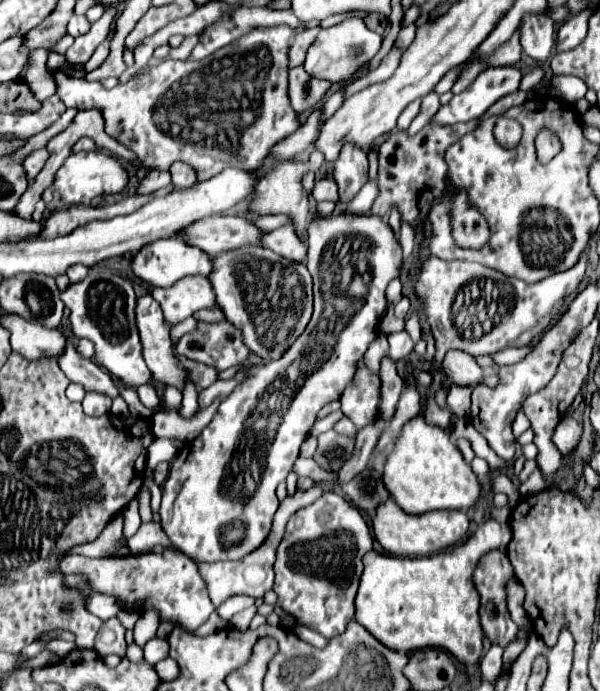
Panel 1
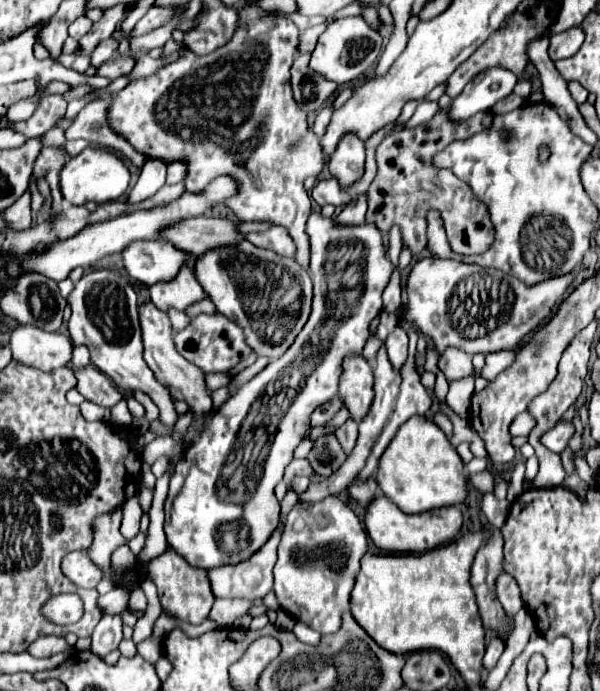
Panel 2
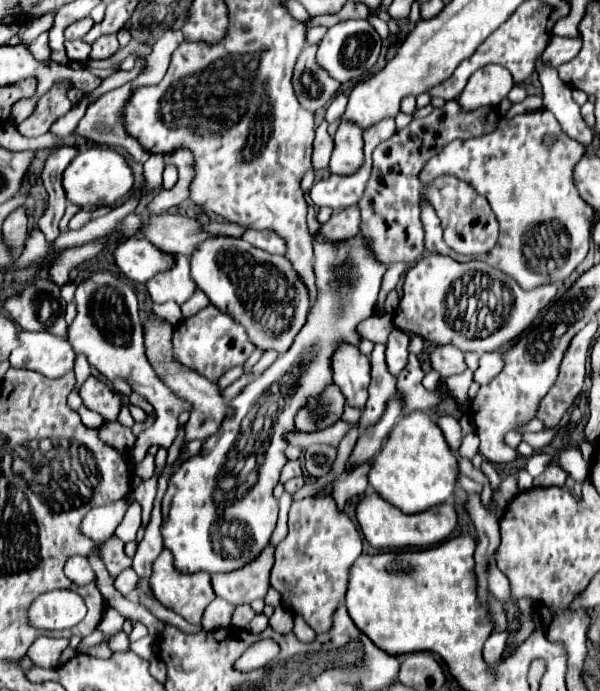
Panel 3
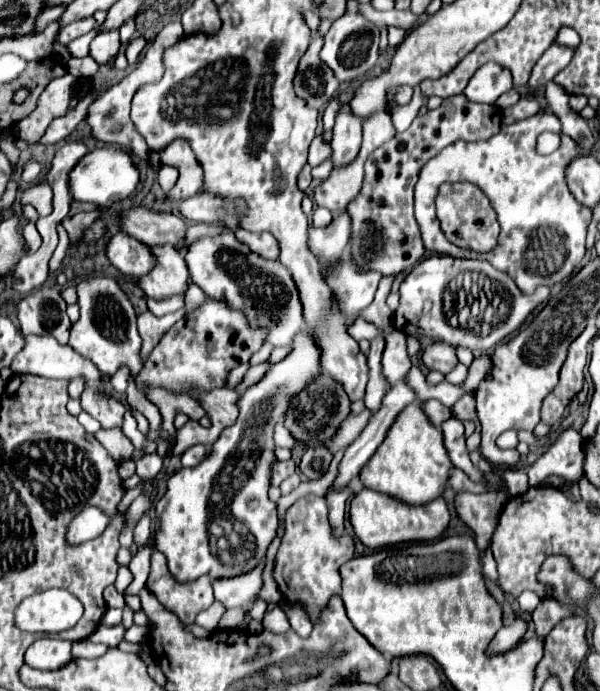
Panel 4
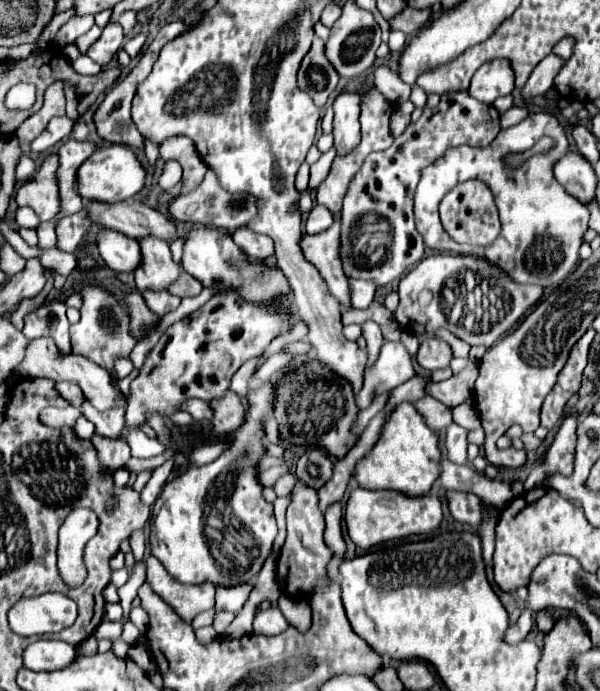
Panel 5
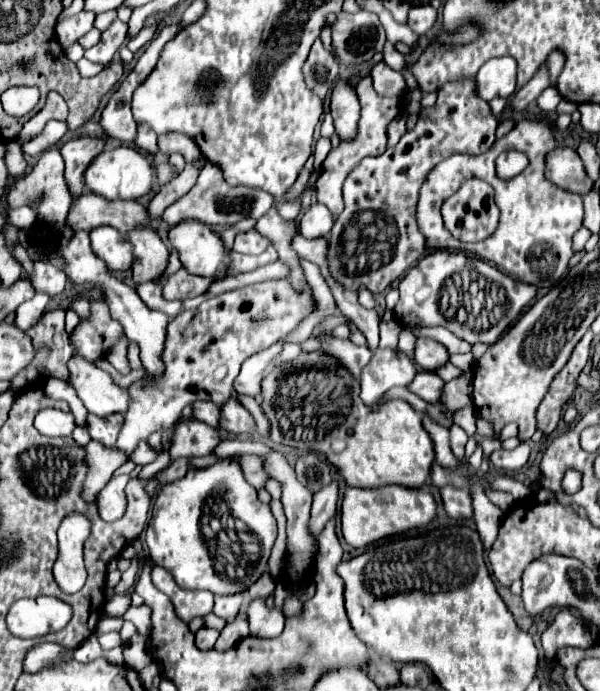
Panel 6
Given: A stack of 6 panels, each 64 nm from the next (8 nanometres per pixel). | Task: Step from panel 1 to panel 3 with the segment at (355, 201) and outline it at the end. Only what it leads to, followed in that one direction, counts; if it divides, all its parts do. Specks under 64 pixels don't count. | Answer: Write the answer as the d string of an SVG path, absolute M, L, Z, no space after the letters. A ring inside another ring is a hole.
M356 206L352 208L344 208L340 212L336 212L322 228L320 228L320 238L322 240L330 240L334 244L350 240L358 234L358 212Z

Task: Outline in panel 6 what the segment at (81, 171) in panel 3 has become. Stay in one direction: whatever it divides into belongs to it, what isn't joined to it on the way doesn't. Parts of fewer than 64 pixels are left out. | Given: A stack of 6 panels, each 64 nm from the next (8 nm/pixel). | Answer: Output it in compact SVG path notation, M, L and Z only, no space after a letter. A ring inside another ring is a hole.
M118 146L114 150L104 150L90 164L84 178L86 178L86 190L100 194L108 200L136 200L152 190L154 182L152 156L148 152L138 152L132 146Z

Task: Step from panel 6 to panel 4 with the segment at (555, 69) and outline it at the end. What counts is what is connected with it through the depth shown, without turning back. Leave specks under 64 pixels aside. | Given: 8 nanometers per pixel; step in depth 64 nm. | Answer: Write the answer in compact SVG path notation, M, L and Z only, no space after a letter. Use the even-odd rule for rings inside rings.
M562 28L558 38L556 38L556 44L558 46L568 46L568 48L574 46L576 48L580 44L580 36L574 30L570 30L570 28Z

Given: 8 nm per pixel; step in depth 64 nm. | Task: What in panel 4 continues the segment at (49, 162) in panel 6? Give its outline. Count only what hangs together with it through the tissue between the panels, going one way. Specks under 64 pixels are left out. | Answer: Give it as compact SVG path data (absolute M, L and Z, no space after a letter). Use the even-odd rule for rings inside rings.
M44 178L44 180L32 184L30 188L26 188L20 196L20 202L22 202L22 206L26 206L26 204L34 206L40 216L48 216L52 212L52 188L50 188L48 180Z

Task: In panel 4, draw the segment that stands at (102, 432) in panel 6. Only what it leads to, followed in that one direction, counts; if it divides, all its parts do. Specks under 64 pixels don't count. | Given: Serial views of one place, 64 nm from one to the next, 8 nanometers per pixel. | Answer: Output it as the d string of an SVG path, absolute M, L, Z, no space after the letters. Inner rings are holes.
M88 388L82 392L82 410L88 412L92 418L96 418L104 430L122 426L122 416L126 408L118 400L96 400L96 392L88 392Z

